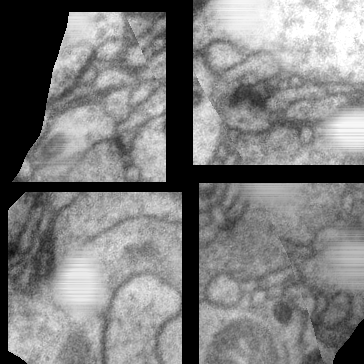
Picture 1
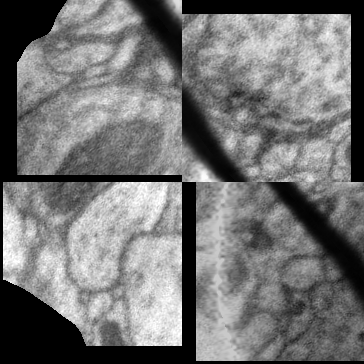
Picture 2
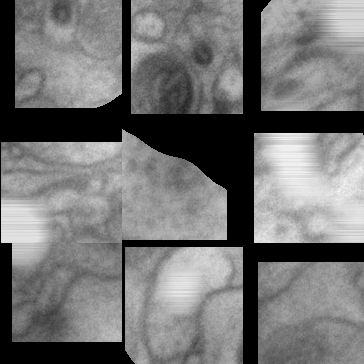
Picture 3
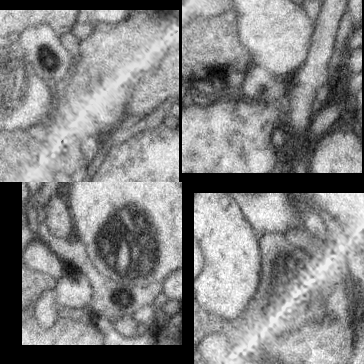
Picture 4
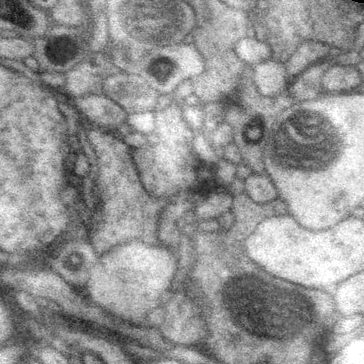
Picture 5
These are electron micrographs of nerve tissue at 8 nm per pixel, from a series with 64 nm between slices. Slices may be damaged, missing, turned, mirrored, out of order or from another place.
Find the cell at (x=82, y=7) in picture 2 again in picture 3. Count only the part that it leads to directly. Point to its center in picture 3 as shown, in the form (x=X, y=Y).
(x=278, y=58)

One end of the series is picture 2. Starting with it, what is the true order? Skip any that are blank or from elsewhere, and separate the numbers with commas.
2, 5, 4, 3, 1

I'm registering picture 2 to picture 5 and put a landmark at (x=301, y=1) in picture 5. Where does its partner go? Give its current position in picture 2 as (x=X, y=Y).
(x=358, y=328)

